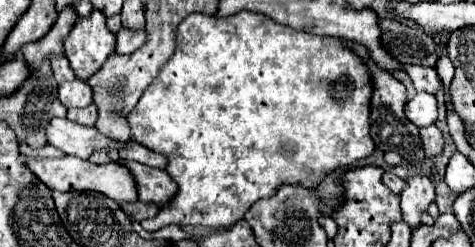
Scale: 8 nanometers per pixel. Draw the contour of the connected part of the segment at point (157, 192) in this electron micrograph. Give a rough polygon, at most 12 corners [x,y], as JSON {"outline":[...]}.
{"outline":[[125,162],[141,202],[165,204],[177,190],[165,170]]}

